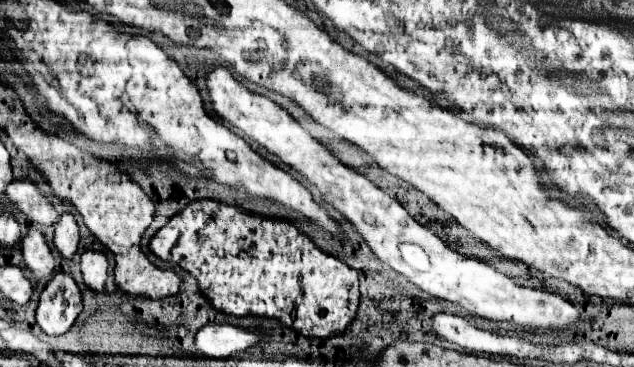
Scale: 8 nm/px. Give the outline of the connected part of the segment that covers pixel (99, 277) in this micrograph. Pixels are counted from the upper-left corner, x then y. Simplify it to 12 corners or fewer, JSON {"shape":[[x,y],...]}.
{"shape":[[101,250],[81,254],[81,272],[89,288],[103,288],[107,256]]}

